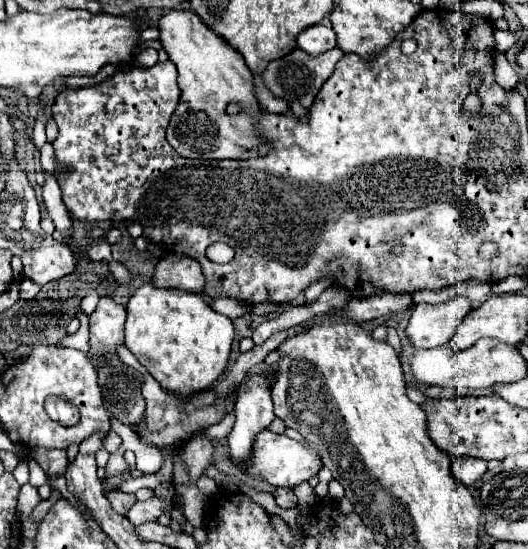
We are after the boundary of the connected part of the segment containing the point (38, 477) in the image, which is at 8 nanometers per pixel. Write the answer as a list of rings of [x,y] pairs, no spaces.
[[[29,460],[29,470],[31,470],[31,480],[29,480],[31,486],[39,488],[41,484],[47,482],[47,474],[41,470],[41,466],[35,460]]]

